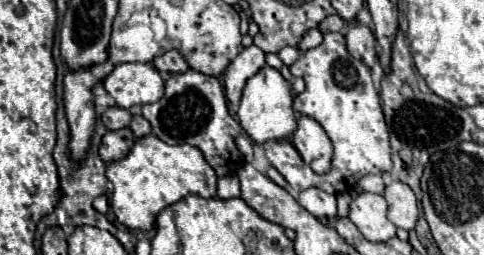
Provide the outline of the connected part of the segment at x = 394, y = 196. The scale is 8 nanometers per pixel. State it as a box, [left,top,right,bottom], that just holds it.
[384,181,418,231]

